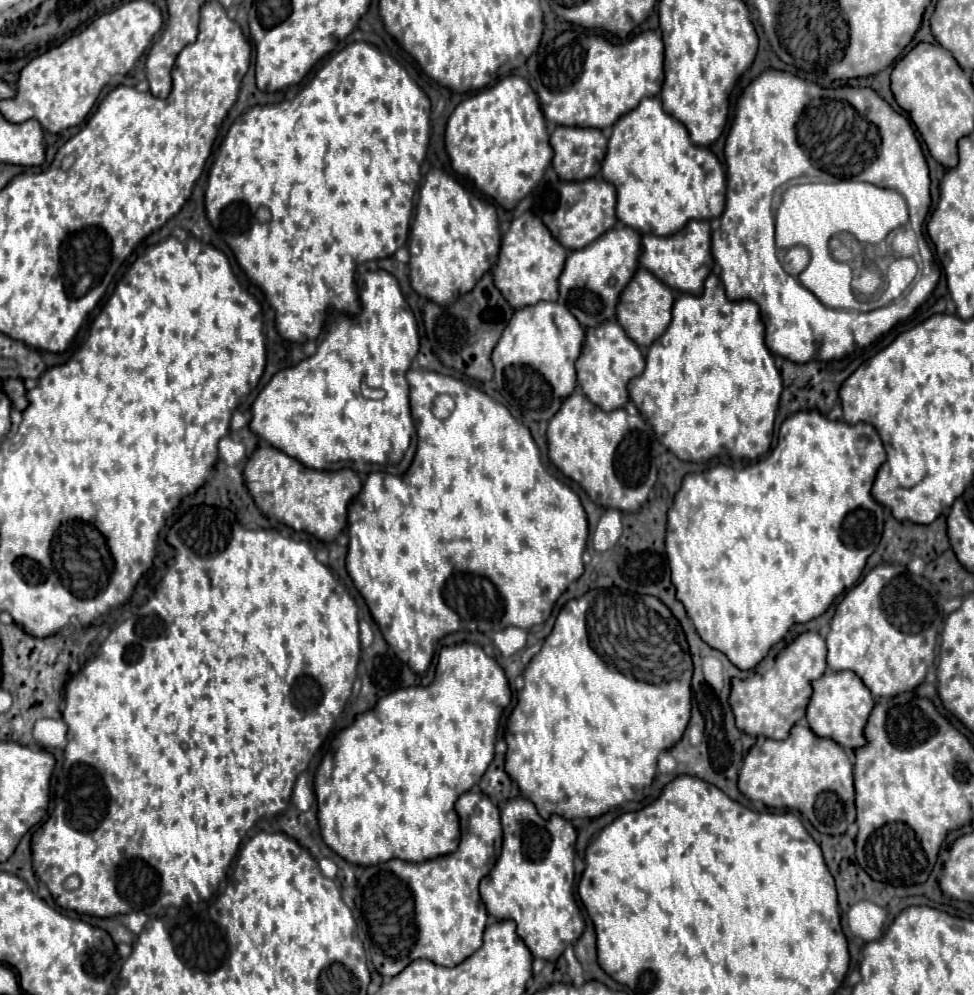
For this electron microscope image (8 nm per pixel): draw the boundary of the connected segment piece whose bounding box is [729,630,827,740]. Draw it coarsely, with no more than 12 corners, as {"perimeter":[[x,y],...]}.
{"perimeter":[[803,632],[761,676],[733,678],[749,736],[785,740],[823,676],[825,640]]}

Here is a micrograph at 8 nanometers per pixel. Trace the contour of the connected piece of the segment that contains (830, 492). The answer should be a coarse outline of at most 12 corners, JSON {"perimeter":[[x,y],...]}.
{"perimeter":[[785,418],[667,512],[677,600],[751,670],[883,532],[871,424]]}

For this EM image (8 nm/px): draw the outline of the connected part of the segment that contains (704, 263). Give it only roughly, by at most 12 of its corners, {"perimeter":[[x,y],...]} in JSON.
{"perimeter":[[711,226],[641,236],[639,266],[699,294],[711,272]]}

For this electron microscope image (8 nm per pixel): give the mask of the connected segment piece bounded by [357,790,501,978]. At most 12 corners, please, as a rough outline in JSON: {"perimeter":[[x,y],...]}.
{"perimeter":[[459,796],[461,842],[359,868],[375,970],[483,944],[499,808]]}

